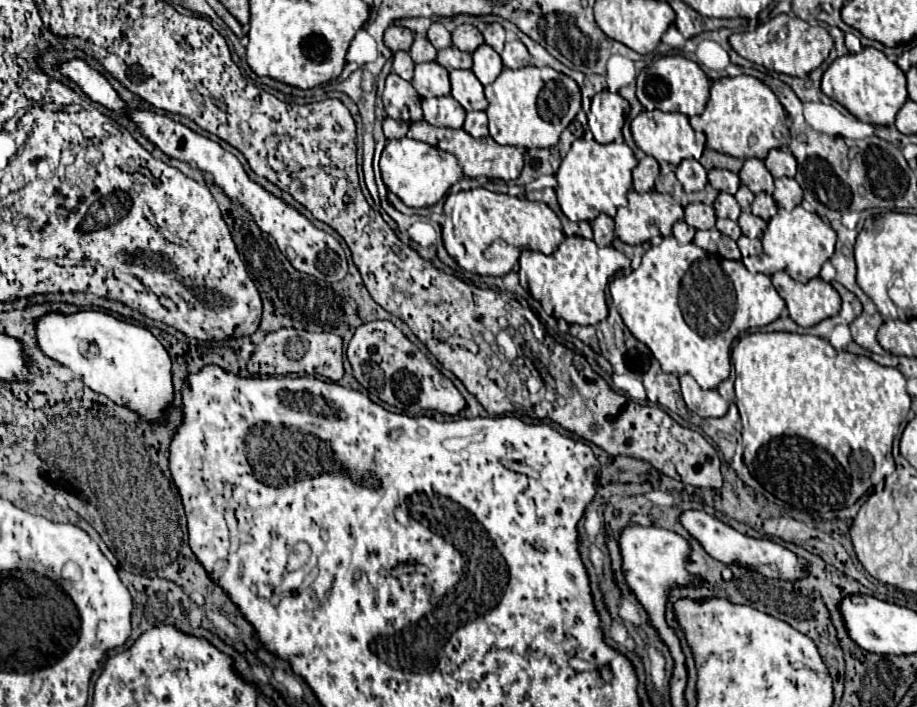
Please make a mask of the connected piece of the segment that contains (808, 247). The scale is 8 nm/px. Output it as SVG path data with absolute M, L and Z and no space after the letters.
M796 206L792 210L780 208L778 214L768 222L768 230L764 232L762 244L770 260L772 257L775 262L782 262L779 270L788 272L796 282L806 284L820 274L822 264L834 254L836 232L830 224L822 222L814 212L808 212L802 206Z

